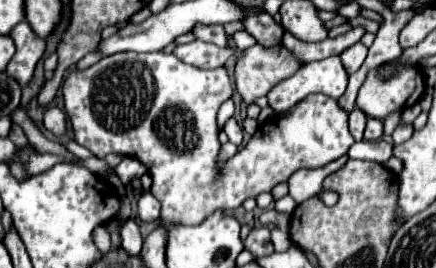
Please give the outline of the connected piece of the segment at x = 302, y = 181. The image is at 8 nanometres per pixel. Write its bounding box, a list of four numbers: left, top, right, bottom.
[288,156,348,206]

